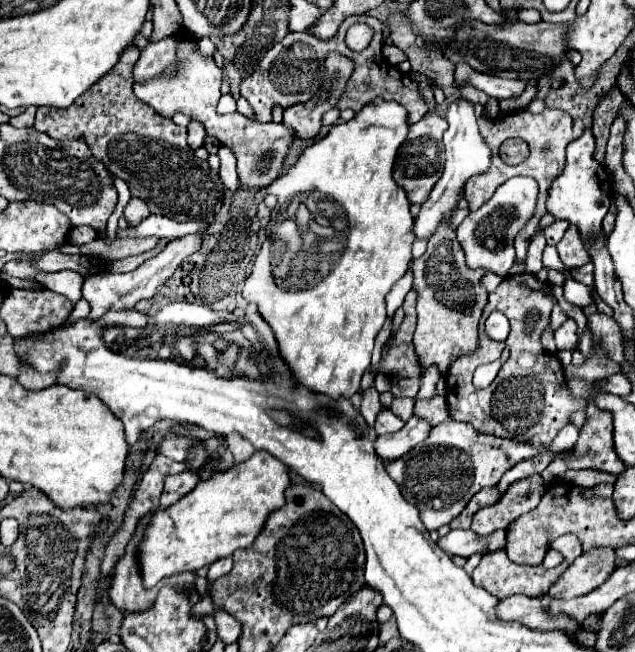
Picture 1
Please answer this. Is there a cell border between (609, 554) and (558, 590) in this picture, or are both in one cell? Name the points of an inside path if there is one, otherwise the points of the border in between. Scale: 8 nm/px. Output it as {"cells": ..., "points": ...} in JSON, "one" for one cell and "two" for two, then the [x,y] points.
{"cells":"one","points":[[583,577]]}

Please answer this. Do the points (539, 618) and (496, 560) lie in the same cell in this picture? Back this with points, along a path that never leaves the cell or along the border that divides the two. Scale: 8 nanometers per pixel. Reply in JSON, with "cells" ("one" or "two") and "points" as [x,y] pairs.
{"cells":"two","points":[[500,600],[505,599],[505,597],[509,597],[509,595],[516,594],[542,599]]}

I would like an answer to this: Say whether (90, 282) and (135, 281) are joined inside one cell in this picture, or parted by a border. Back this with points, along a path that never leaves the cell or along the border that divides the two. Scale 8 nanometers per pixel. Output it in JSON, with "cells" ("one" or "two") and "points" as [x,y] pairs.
{"cells":"one","points":[[113,284]]}

